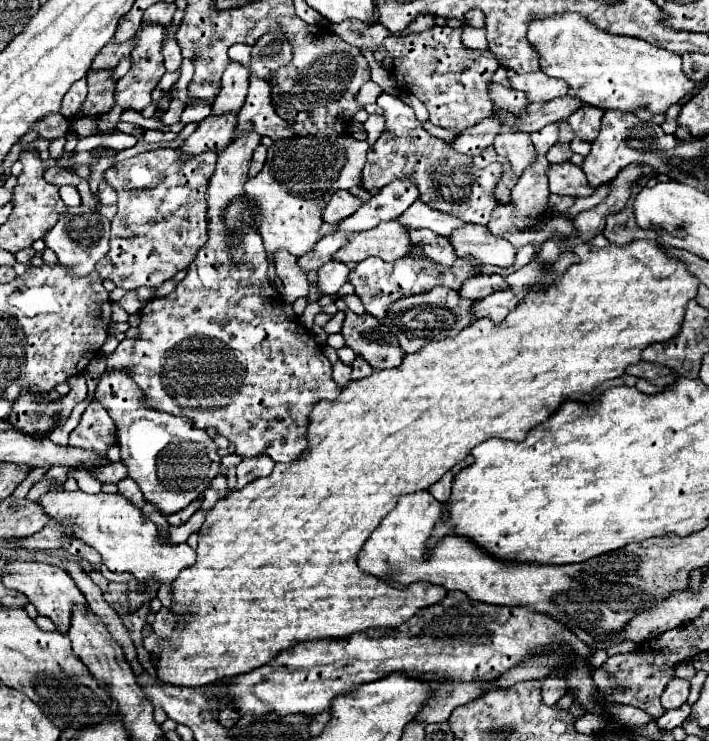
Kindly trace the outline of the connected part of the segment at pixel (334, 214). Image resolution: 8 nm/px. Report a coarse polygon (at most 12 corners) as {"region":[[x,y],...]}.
{"region":[[348,190],[332,194],[322,218],[338,224],[360,208],[362,200]]}

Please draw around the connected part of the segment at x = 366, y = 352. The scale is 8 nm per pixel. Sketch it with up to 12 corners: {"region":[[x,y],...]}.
{"region":[[346,310],[346,346],[372,368],[404,358],[390,328],[368,314]]}

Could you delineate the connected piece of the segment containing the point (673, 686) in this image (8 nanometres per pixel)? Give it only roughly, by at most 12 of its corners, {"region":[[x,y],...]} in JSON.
{"region":[[676,678],[662,694],[666,710],[682,706],[690,692],[690,680]]}

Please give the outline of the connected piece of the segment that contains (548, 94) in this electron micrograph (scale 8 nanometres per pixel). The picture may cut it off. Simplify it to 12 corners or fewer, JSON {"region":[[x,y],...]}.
{"region":[[544,72],[516,74],[512,88],[530,102],[548,102],[568,94],[562,78]]}

